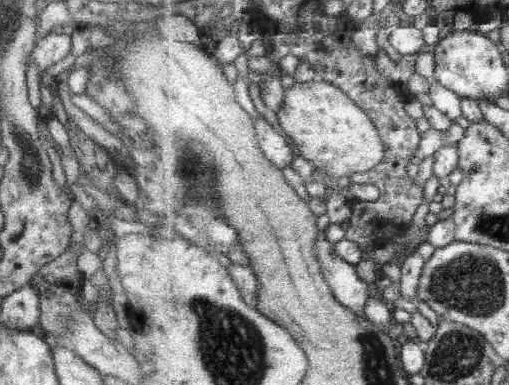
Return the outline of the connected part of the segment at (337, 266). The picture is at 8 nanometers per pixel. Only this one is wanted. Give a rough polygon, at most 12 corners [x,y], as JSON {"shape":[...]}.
{"shape":[[319,216],[316,253],[340,304],[365,315],[368,284],[334,252],[330,216]]}

